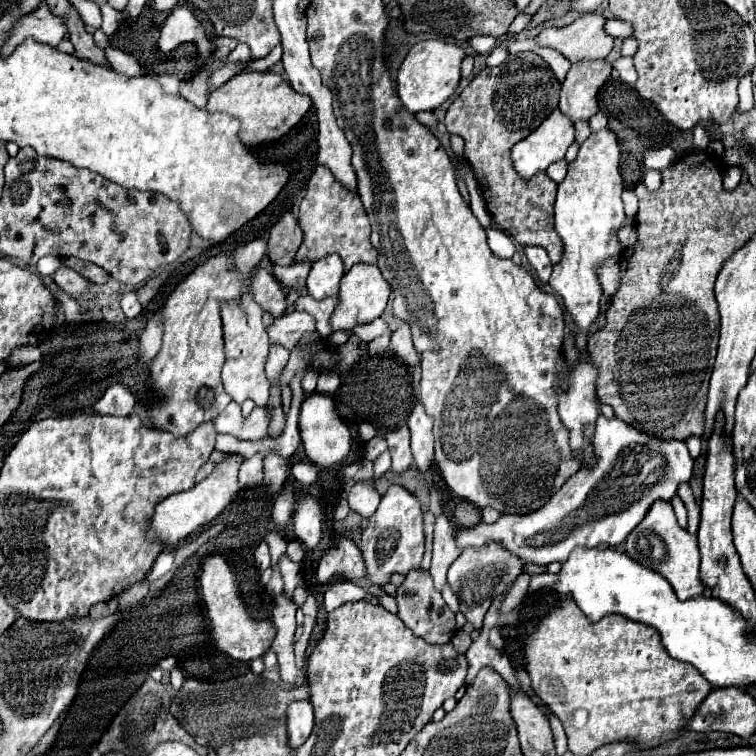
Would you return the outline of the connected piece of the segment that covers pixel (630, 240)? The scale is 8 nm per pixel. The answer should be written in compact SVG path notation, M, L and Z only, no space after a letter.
M636 221L624 223L617 232L617 237L623 248L631 247L637 239Z

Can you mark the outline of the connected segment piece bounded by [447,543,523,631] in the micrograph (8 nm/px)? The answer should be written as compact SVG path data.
M489 543L483 549L465 549L449 567L449 575L447 575L447 583L453 589L453 593L457 597L461 597L461 593L467 587L467 607L461 607L461 613L465 615L465 619L475 627L475 631L483 629L483 617L493 601L495 595L503 593L507 589L507 585L511 585L523 571L521 561L517 561L515 557L511 557L505 549L501 549L497 543Z

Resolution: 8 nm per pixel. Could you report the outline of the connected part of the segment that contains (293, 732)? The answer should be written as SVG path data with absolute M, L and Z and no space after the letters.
M295 701L287 709L287 727L289 727L289 745L293 749L301 747L311 735L315 723L313 705L309 701Z

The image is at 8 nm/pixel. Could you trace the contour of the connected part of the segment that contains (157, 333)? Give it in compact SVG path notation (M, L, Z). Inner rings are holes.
M155 317L147 323L139 339L141 361L149 361L157 355L157 351L161 349L161 337L163 337L163 317Z

